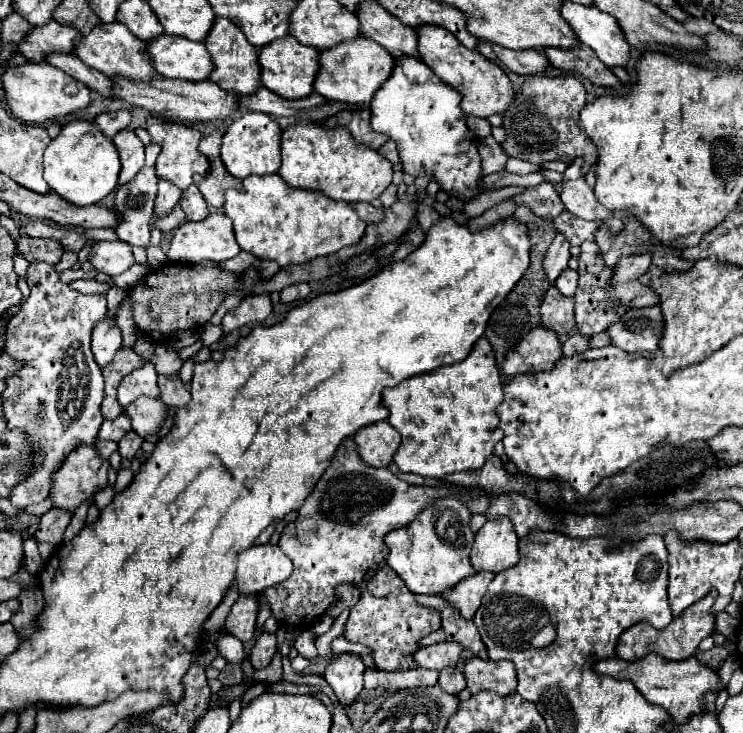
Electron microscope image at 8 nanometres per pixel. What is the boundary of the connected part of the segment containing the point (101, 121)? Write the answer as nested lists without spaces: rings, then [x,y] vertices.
[[[116,111],[116,113],[100,113],[94,123],[98,125],[98,129],[112,139],[120,129],[126,129],[130,123],[130,113],[128,111]]]

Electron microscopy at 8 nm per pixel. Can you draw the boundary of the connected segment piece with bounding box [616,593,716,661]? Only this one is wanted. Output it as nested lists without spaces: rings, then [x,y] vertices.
[[[708,593],[708,597],[690,605],[666,629],[652,629],[648,623],[638,623],[638,625],[626,629],[618,639],[616,657],[624,659],[624,661],[640,661],[648,653],[656,653],[656,655],[660,655],[664,659],[672,659],[672,661],[682,661],[682,659],[692,657],[692,653],[698,649],[698,643],[704,637],[712,635],[714,615],[710,613],[710,607],[712,607],[714,601],[716,601],[716,593]]]

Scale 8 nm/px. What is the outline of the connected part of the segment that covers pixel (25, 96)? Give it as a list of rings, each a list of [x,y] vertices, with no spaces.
[[[28,63],[24,67],[14,67],[2,75],[2,81],[4,81],[4,91],[6,91],[6,99],[8,99],[12,115],[30,125],[32,123],[38,125],[44,121],[52,121],[52,119],[70,115],[74,111],[88,107],[92,101],[90,89],[84,83],[80,83],[74,77],[70,77],[68,73],[64,73],[52,65]]]

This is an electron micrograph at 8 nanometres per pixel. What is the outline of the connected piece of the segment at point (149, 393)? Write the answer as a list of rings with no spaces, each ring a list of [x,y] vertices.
[[[146,363],[138,369],[134,369],[132,373],[128,373],[120,387],[118,387],[118,401],[122,407],[126,407],[128,403],[132,403],[136,397],[146,395],[146,397],[158,397],[158,373],[154,369],[152,363]]]

